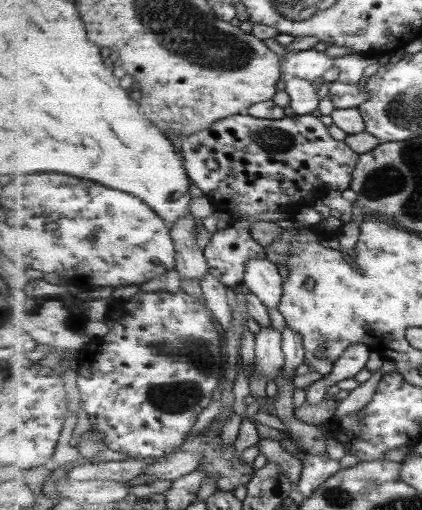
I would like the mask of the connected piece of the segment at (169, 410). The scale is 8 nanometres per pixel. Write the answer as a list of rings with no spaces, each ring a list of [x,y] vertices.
[[[181,289],[178,293],[170,293],[167,291],[145,292],[140,290],[137,294],[124,303],[118,300],[110,311],[105,323],[110,327],[110,331],[101,338],[96,338],[90,342],[82,351],[77,353],[80,369],[78,371],[78,387],[82,394],[82,400],[85,403],[85,411],[93,422],[94,428],[100,432],[104,444],[110,450],[128,454],[132,459],[159,459],[164,456],[169,456],[180,451],[187,443],[191,435],[194,425],[198,423],[198,415],[208,409],[214,401],[214,393],[218,387],[223,387],[227,376],[228,359],[224,359],[224,335],[223,331],[218,329],[214,311],[208,307],[208,301],[202,295],[201,298],[190,293],[186,293]]]

